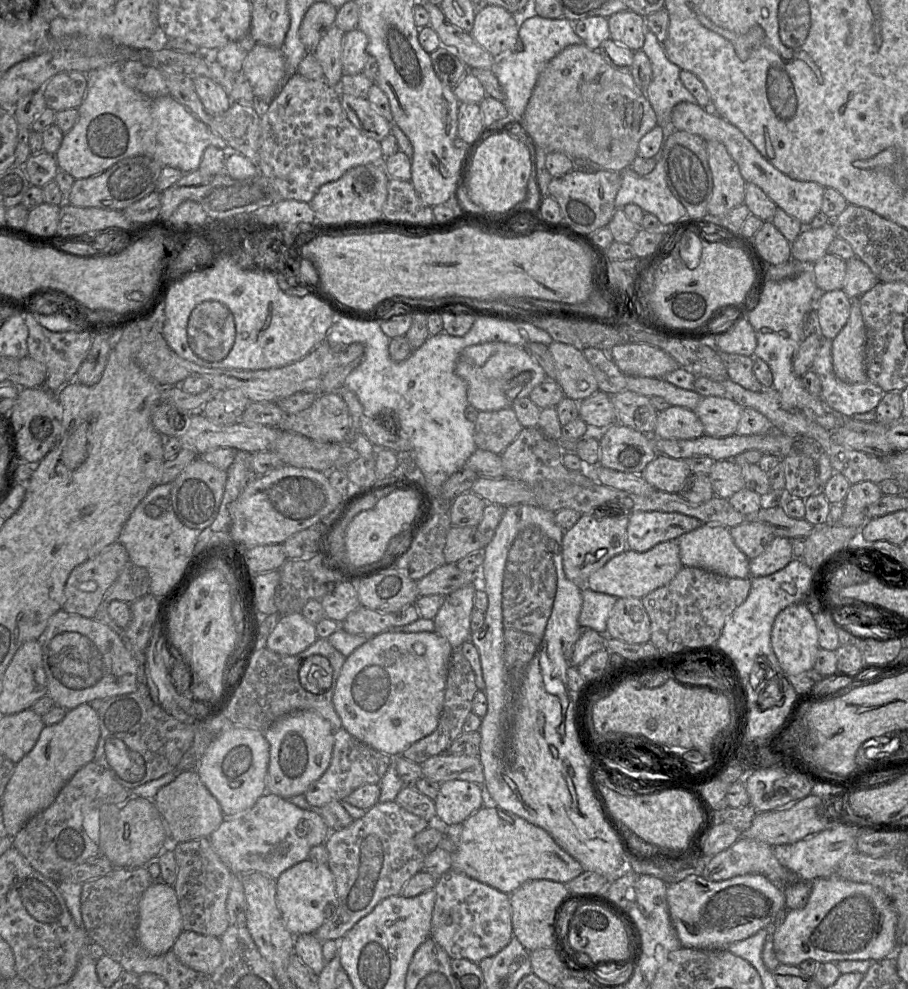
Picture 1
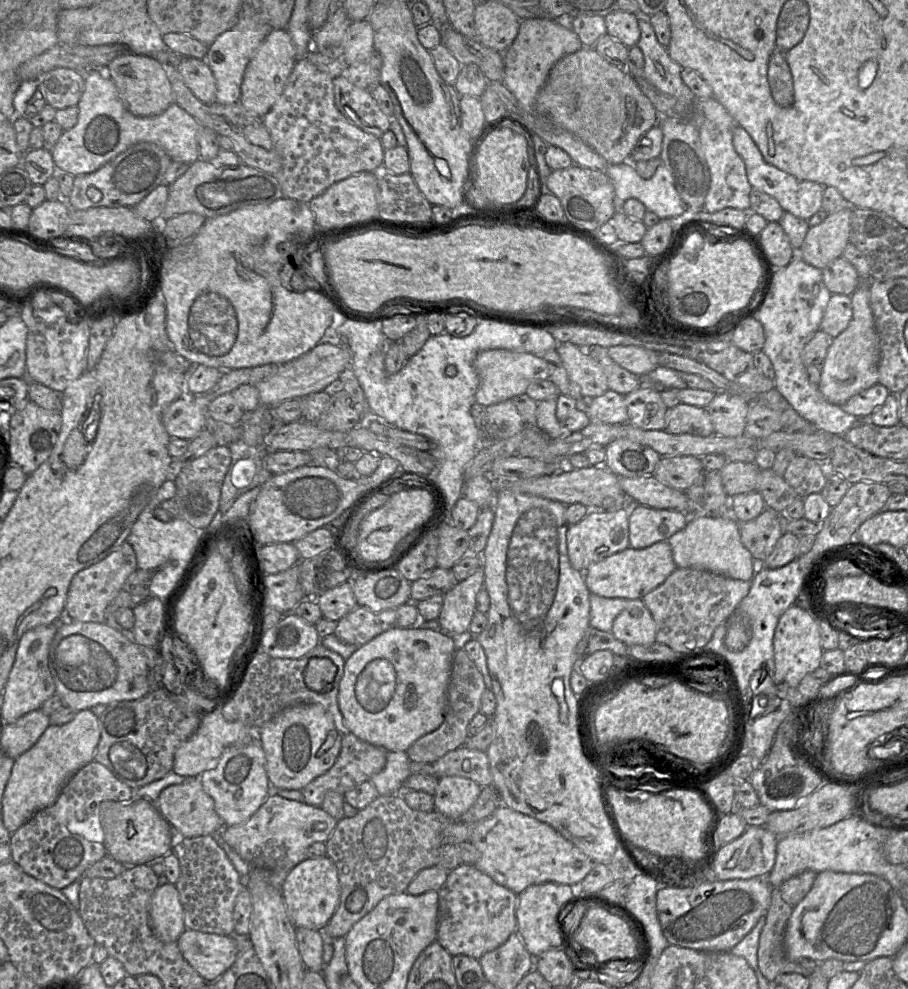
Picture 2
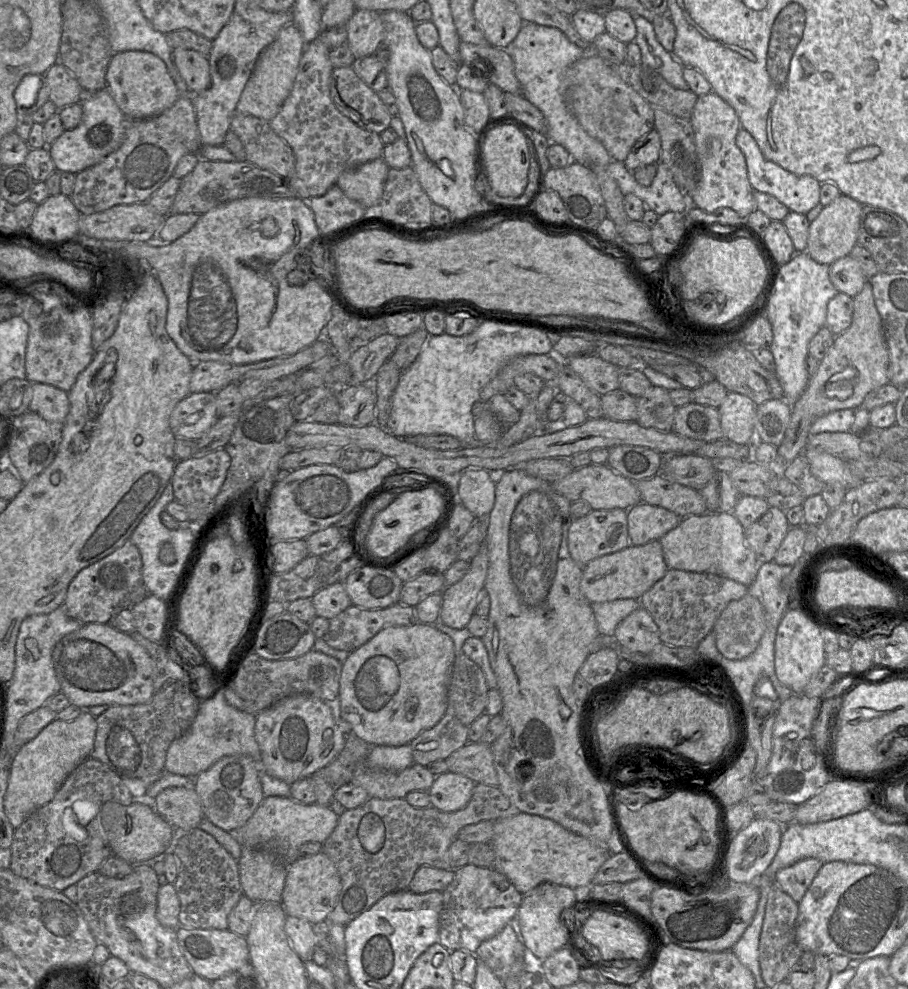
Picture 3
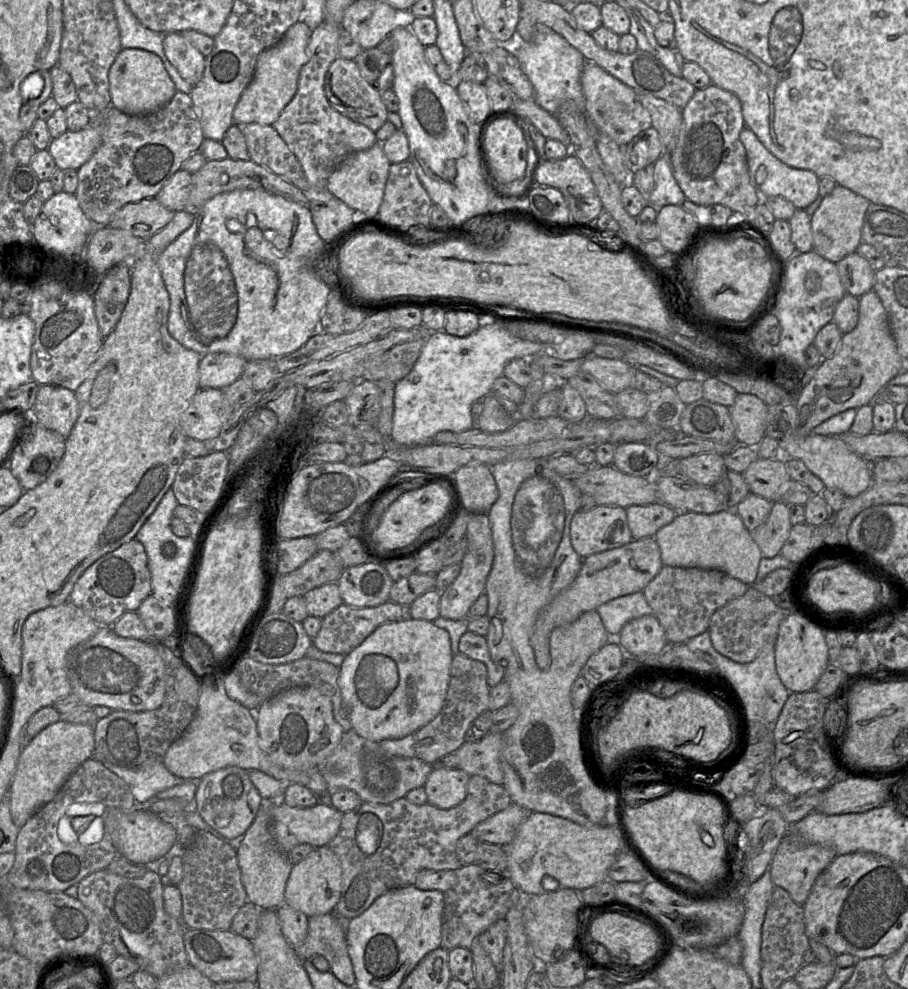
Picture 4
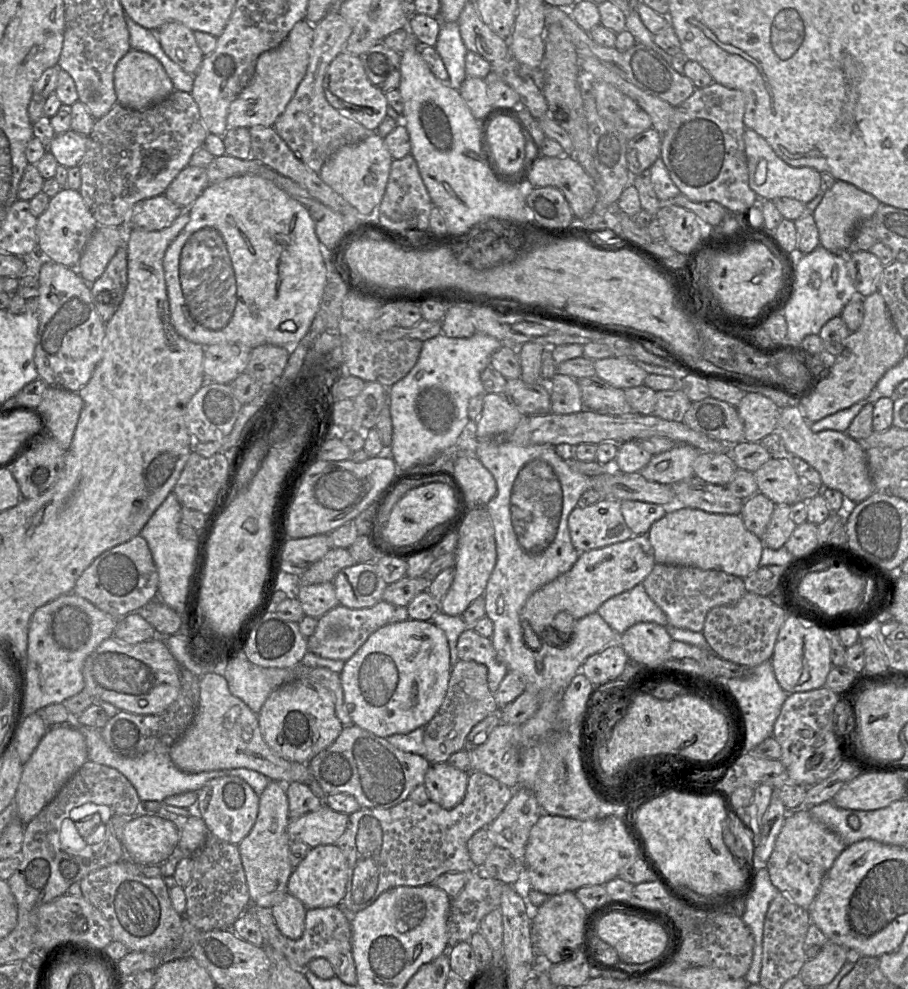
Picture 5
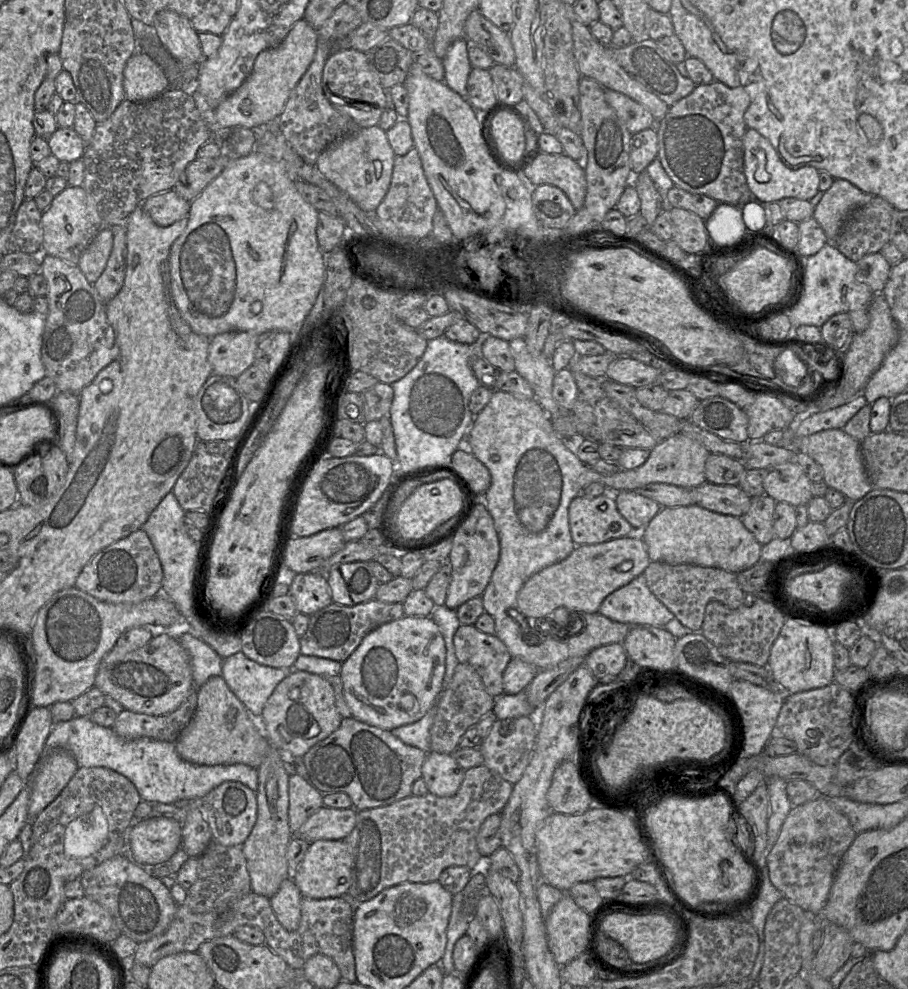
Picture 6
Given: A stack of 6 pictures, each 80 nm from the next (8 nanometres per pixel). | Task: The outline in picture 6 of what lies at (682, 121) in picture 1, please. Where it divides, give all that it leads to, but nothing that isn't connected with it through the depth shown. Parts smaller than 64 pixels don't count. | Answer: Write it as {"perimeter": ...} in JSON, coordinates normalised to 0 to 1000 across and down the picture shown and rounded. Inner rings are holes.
{"perimeter":[[[823,129],[819,139],[819,176],[828,199],[839,206],[857,204],[863,200],[892,202],[902,193],[902,173],[894,168],[878,172],[866,169],[846,141],[833,131]]]}

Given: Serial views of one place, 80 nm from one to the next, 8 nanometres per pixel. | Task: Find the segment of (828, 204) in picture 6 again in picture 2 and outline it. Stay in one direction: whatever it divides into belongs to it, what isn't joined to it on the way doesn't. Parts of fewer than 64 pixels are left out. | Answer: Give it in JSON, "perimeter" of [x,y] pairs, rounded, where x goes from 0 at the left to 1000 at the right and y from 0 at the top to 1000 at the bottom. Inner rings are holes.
{"perimeter":[[[934,207],[912,216],[905,225],[891,230],[882,250],[878,253],[878,260],[902,272],[926,260],[936,245],[937,215],[938,209]]]}

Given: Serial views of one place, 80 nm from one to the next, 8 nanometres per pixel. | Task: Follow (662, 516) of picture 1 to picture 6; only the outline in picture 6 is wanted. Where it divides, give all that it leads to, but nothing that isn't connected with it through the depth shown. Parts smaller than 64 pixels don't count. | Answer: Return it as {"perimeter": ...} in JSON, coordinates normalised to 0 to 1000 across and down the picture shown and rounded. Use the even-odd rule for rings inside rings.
{"perimeter":[[[699,496],[678,497],[676,505],[682,519],[698,535],[709,535],[729,514],[722,507]]]}

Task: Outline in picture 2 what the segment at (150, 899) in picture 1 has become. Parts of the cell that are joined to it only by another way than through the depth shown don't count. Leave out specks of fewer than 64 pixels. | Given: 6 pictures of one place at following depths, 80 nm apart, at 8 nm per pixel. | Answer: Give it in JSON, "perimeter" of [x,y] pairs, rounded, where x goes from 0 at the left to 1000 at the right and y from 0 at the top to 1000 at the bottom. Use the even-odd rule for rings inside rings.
{"perimeter":[[[193,894],[174,895],[165,911],[165,932],[181,952],[195,952],[204,940],[202,918]]]}

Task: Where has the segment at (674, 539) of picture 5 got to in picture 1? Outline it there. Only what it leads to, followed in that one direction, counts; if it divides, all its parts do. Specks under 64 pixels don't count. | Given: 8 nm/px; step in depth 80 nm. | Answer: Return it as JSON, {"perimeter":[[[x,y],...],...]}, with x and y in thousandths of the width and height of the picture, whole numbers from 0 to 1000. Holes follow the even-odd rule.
{"perimeter":[[[774,529],[768,535],[744,545],[752,573],[773,574],[803,584],[825,584],[826,566],[809,551],[804,534],[791,530]]]}

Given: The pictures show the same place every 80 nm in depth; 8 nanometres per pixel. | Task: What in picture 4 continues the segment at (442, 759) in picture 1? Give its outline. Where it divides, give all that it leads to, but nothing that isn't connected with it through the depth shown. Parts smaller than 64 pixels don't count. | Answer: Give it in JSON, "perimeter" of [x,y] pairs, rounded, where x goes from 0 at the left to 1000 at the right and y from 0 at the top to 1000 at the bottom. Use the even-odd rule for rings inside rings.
{"perimeter":[[[537,741],[524,750],[511,750],[502,759],[504,777],[518,785],[531,785],[547,794],[554,794],[552,776],[554,741]]]}

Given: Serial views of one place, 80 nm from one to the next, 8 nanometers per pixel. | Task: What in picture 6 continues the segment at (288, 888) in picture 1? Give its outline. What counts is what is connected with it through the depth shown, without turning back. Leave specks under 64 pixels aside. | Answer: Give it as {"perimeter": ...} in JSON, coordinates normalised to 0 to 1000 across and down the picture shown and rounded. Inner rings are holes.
{"perimeter":[[[349,849],[341,851],[335,869],[319,886],[334,907],[358,909],[383,903],[388,893],[388,869],[378,849]]]}

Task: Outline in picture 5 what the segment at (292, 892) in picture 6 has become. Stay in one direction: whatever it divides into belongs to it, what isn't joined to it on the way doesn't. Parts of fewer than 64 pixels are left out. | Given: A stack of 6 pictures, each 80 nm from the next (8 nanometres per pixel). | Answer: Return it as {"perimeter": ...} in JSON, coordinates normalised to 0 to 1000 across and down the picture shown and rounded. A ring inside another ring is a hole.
{"perimeter":[[[316,902],[311,910],[298,917],[304,935],[312,945],[319,949],[328,949],[336,939],[338,918],[334,913]]]}

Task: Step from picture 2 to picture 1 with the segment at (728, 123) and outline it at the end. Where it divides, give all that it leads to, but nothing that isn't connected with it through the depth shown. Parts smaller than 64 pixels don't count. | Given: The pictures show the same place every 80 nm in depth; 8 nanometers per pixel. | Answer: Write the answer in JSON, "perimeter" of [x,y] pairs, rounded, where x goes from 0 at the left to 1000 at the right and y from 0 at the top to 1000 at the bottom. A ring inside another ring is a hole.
{"perimeter":[[[778,143],[778,151],[785,181],[779,213],[782,217],[796,219],[805,211],[819,205],[822,184],[812,165],[795,145]]]}

